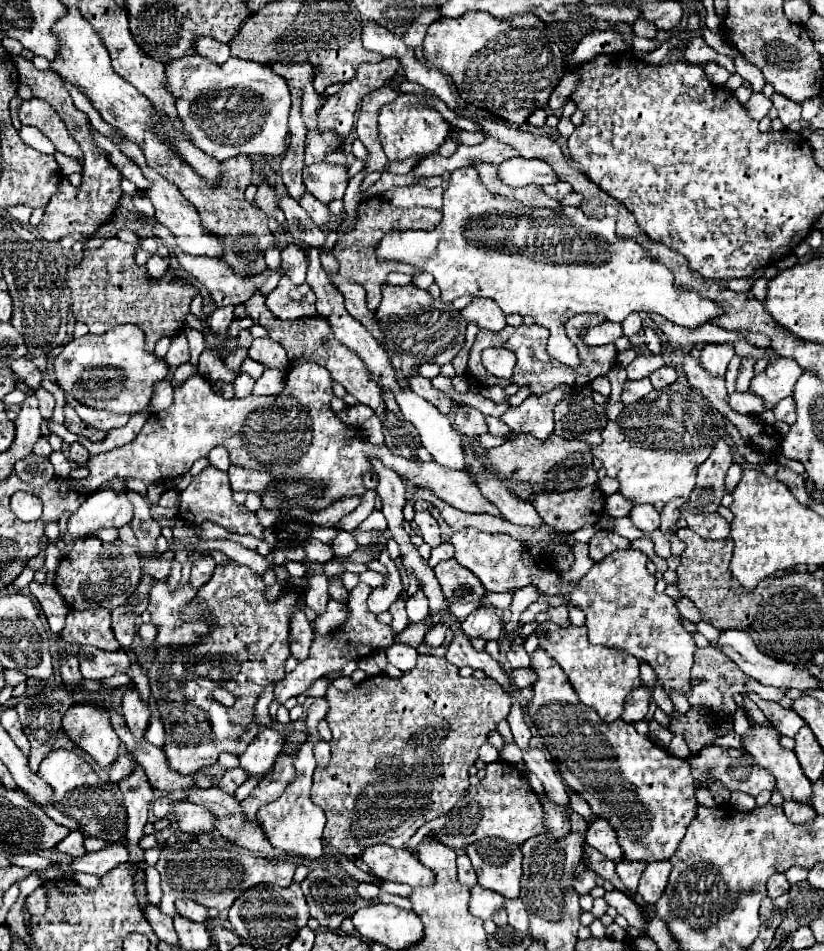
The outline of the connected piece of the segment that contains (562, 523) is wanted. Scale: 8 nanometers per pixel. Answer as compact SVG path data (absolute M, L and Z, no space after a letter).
M598 486L566 492L534 494L534 508L546 524L562 532L574 532L586 524L596 524L604 514L604 494Z

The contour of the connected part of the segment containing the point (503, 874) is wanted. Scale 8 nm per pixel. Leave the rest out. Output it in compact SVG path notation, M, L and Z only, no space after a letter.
M486 838L466 846L466 854L482 888L494 890L504 898L516 898L520 894L522 854L518 846L510 846L498 838Z

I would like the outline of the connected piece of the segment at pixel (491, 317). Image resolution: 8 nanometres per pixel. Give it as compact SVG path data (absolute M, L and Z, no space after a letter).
M474 298L460 314L478 328L490 332L500 332L506 326L506 316L498 310L496 302L490 302L488 298Z

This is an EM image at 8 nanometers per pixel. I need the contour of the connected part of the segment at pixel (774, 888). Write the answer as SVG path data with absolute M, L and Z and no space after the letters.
M776 872L776 874L770 876L770 882L766 884L766 888L768 888L770 898L778 898L780 894L784 894L790 888L790 884L788 884L788 880L782 872Z

